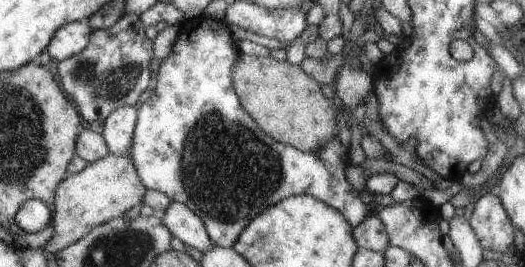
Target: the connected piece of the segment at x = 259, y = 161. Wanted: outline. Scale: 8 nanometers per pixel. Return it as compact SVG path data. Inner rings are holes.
M199 17L189 21L185 21L180 27L170 54L161 61L156 73L156 86L151 96L141 104L137 110L137 121L134 125L133 138L129 150L129 159L137 168L139 179L143 187L146 189L157 190L165 194L171 202L179 202L190 208L192 212L205 224L207 235L212 239L212 243L222 248L231 248L238 239L238 235L247 227L248 223L263 210L274 206L275 203L295 194L307 194L315 199L319 199L326 203L329 207L335 208L348 221L350 226L354 228L365 219L365 209L363 201L359 199L359 193L353 189L347 179L345 179L345 165L347 165L347 157L345 157L345 145L343 145L337 136L333 136L327 143L317 151L302 152L295 149L291 145L277 143L271 137L267 137L263 133L262 128L255 125L255 120L242 108L238 94L234 90L233 80L231 79L231 70L233 70L235 60L238 58L239 49L233 43L233 36L221 21L208 17Z

